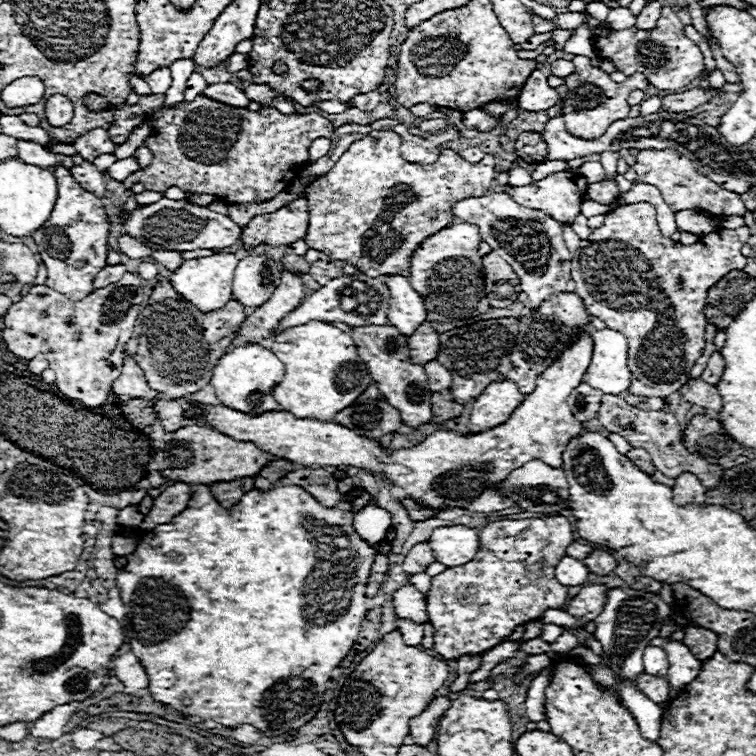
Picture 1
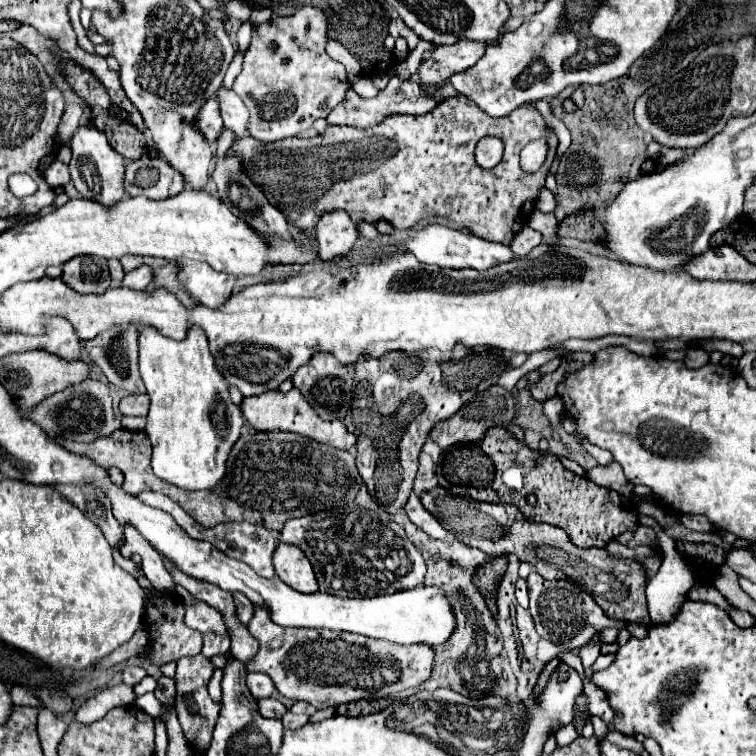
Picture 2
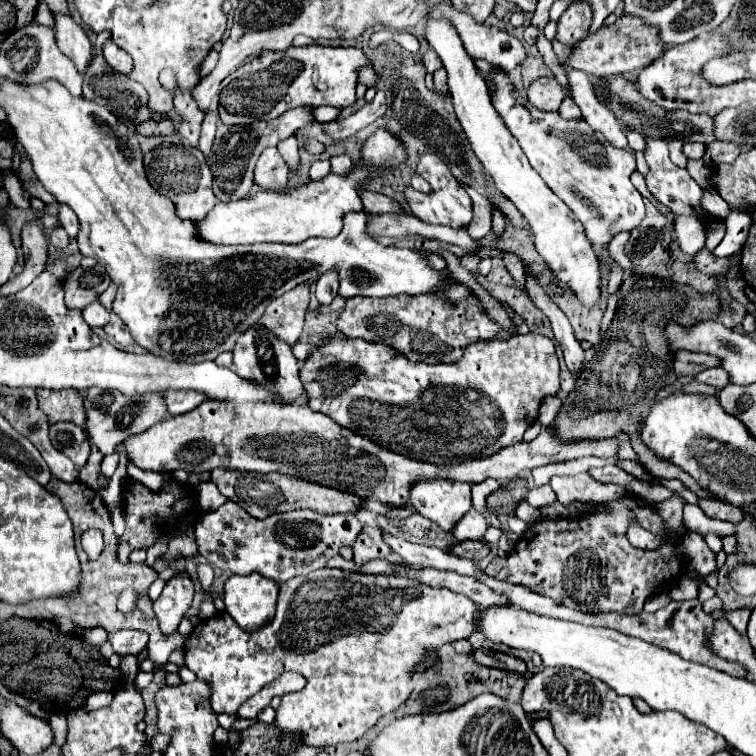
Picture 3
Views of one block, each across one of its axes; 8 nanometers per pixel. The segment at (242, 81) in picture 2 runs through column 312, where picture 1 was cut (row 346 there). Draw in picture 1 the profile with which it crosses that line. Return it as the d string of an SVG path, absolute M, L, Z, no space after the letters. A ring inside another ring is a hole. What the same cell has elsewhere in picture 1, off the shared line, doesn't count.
M126 272L120 282L100 288L88 294L84 300L72 302L66 296L58 294L48 286L32 286L30 292L16 304L12 304L4 316L4 342L8 350L20 358L32 360L36 354L46 354L50 368L56 370L56 386L58 390L70 398L78 400L88 408L96 408L104 404L108 398L114 380L122 372L122 346L130 340L134 322L138 318L138 310L144 304L144 286L142 278Z

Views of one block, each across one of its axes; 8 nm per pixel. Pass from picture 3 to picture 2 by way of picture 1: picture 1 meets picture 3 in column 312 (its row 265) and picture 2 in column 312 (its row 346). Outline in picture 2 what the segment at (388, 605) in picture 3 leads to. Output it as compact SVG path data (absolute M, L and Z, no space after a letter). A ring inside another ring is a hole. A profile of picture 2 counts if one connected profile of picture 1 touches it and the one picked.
M256 608L248 630L260 642L260 652L248 664L248 672L268 674L282 696L310 702L316 708L348 704L362 698L390 698L406 688L420 686L432 670L434 652L426 644L398 646L350 632L282 628L272 624L268 612L262 608Z

